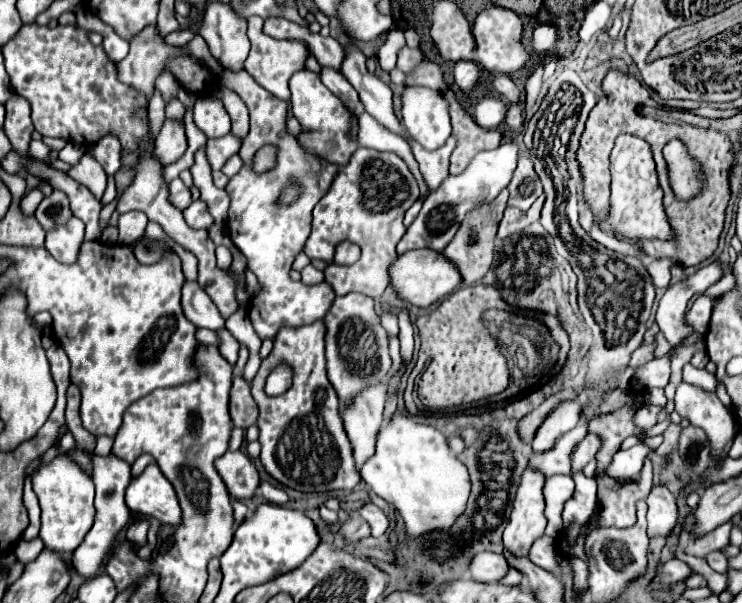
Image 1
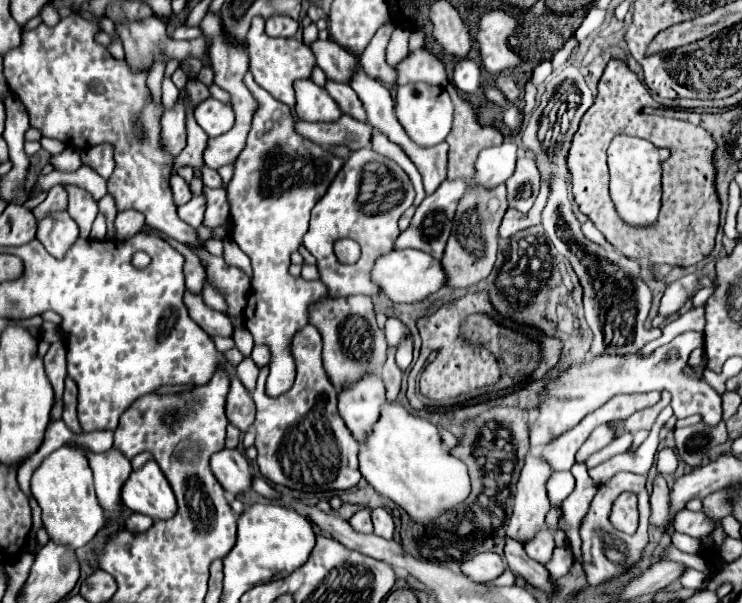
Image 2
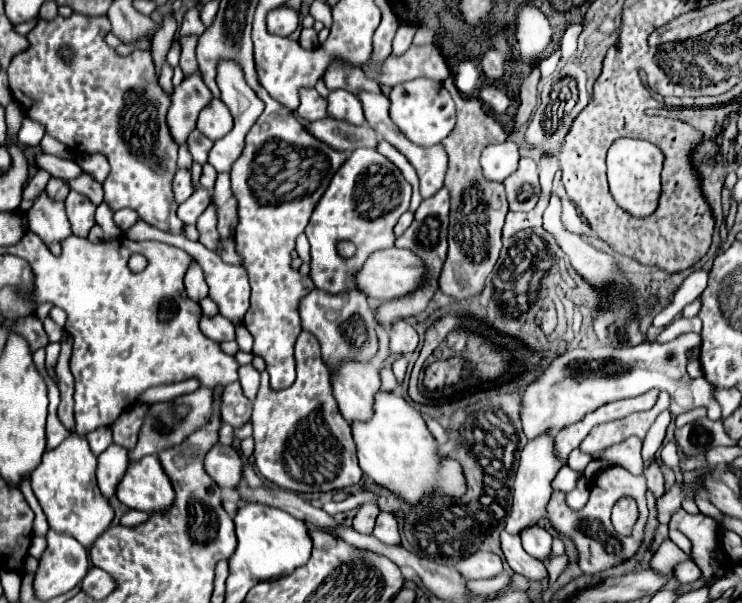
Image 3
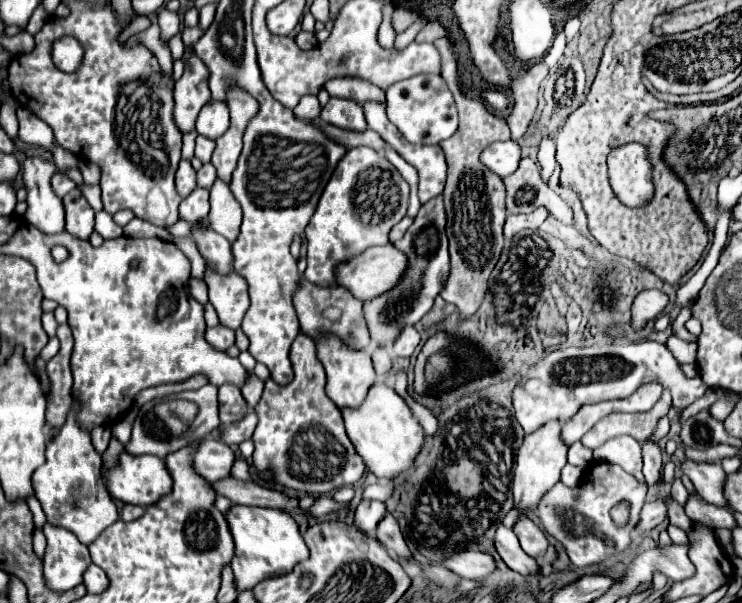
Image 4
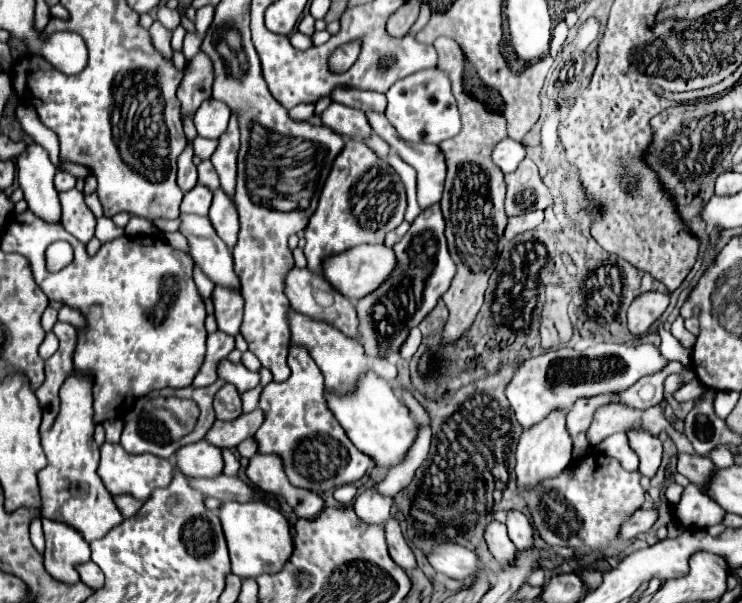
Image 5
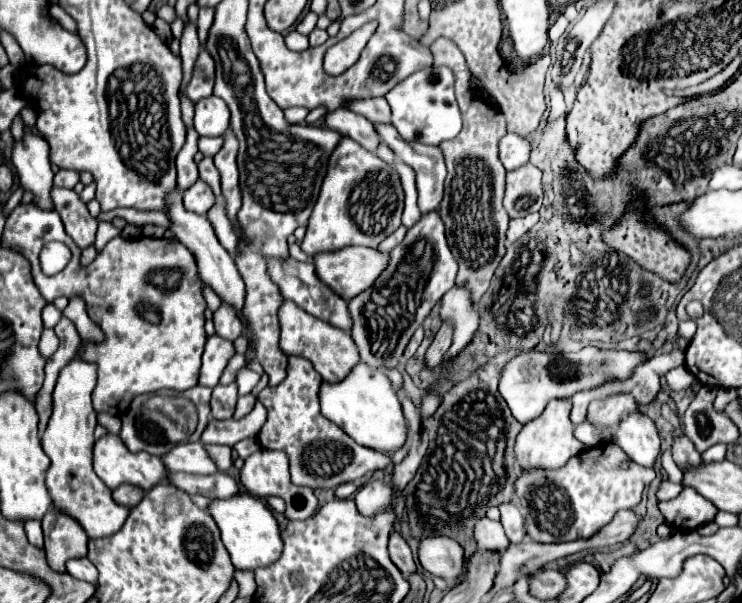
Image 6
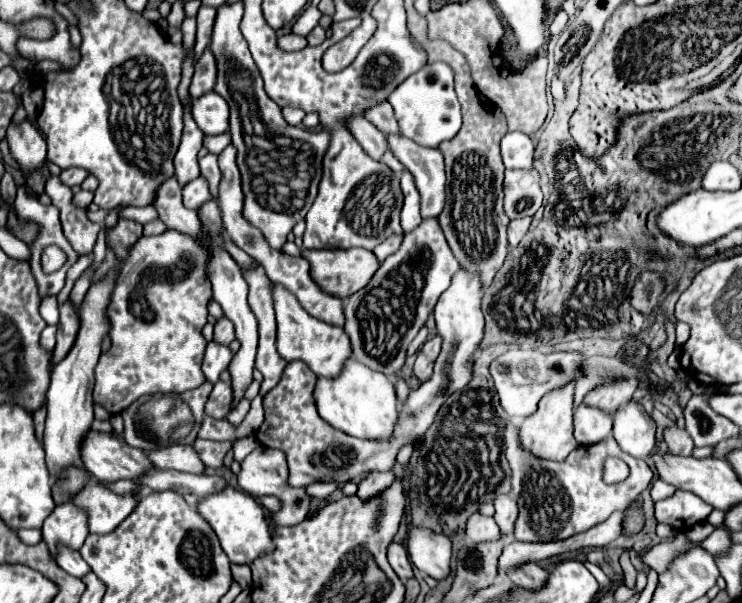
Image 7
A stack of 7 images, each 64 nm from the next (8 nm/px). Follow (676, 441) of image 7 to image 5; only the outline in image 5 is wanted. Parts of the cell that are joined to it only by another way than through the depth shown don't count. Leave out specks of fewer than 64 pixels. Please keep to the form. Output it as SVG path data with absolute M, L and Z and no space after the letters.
M678 452L678 464L676 470L680 474L684 474L692 484L696 484L700 490L704 490L704 482L706 476L712 474L716 466L712 464L712 460L708 456L698 456L698 454L684 454Z

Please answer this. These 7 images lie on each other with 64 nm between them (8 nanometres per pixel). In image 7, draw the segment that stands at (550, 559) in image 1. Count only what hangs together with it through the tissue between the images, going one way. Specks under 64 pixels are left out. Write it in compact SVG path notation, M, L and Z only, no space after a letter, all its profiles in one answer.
M498 494L494 498L494 520L506 536L512 536L512 524L516 522L516 502L508 494Z

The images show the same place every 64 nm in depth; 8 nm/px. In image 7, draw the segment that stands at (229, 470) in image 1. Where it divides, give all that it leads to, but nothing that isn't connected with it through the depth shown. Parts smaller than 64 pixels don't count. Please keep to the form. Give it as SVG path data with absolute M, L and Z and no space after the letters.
M172 444L160 450L146 452L148 460L158 470L178 470L178 472L190 472L190 474L202 474L204 464L194 452L192 446L184 444Z

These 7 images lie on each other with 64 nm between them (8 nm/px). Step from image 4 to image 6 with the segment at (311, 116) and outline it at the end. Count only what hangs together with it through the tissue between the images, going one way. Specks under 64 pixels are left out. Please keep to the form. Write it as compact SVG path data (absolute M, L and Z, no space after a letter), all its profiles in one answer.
M288 108L288 110L284 110L284 118L286 118L288 122L292 122L292 124L304 122L306 114L308 114L306 108Z

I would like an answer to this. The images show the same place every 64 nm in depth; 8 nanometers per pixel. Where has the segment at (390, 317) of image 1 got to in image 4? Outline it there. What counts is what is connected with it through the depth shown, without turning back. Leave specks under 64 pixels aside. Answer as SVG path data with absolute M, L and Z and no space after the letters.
M408 326L404 328L404 332L398 336L396 344L394 344L394 352L400 356L400 358L410 358L416 350L416 346L420 344L420 334L414 326Z

